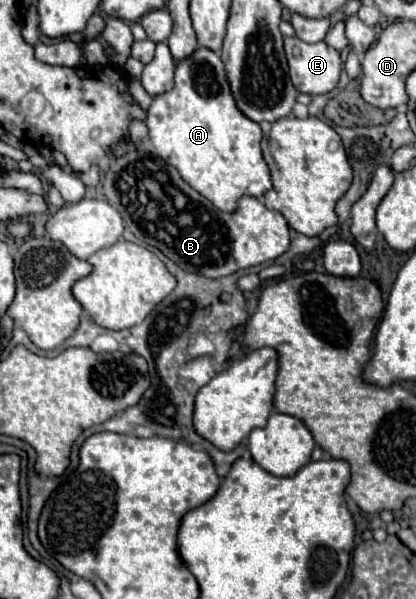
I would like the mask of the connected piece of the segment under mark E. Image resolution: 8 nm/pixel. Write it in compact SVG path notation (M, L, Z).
M284 38L290 80L298 92L316 96L336 88L342 72L340 52L326 42L306 44L300 38Z

